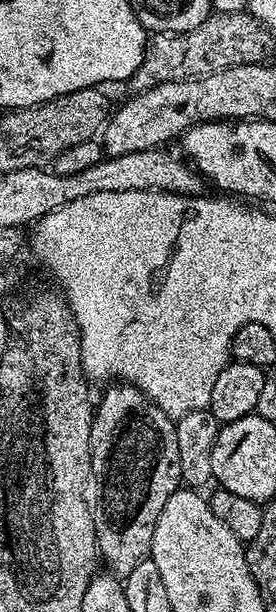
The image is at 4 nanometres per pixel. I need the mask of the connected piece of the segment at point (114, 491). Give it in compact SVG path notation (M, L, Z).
M111 383L106 386L107 389L103 393L103 398L97 401L93 409L91 418L91 480L94 488L99 488L99 494L90 498L91 502L91 518L93 519L93 527L95 528L95 548L98 556L108 565L110 572L114 576L125 579L133 571L133 567L137 567L137 563L148 560L151 556L151 544L153 543L153 531L157 527L157 519L161 515L161 511L165 507L165 503L169 503L169 499L174 493L181 488L183 476L181 475L181 455L177 455L177 435L175 434L175 421L168 417L166 413L162 413L158 407L148 399L144 393L140 392L133 385L126 383Z

